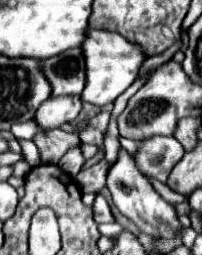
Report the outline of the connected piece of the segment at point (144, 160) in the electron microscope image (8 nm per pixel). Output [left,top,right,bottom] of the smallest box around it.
[135,137,185,183]

